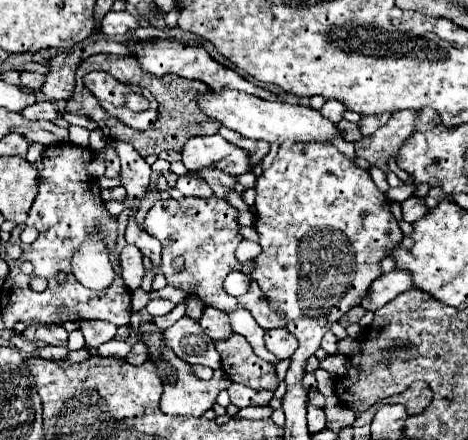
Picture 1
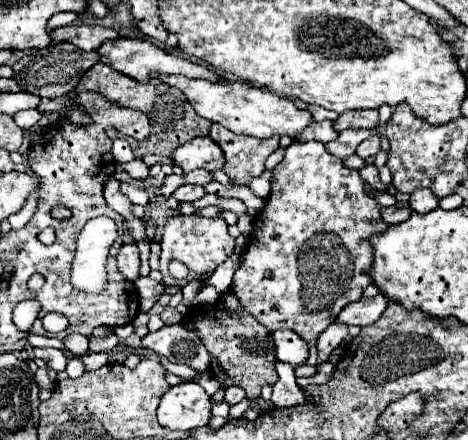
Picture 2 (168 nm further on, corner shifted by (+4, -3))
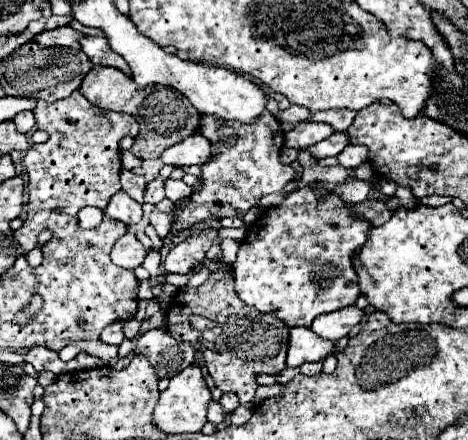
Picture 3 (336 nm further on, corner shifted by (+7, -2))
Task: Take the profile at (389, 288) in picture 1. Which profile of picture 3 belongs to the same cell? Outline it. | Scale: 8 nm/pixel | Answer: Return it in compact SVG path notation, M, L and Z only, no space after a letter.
M352 305L348 309L338 309L338 311L316 317L316 321L312 323L310 329L318 337L324 337L328 341L338 341L340 337L346 337L350 333L350 329L362 321L364 315L366 315L366 309Z

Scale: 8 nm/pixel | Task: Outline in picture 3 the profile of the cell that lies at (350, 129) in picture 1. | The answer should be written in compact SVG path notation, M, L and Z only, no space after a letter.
M332 133L328 139L308 147L308 151L312 153L312 157L316 159L324 159L324 157L332 157L332 155L338 155L346 145L348 145L348 135L346 133Z

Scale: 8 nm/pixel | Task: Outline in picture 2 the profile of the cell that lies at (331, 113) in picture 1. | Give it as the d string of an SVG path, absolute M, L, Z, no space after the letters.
M323 120L323 122L311 122L311 126L307 126L303 132L299 132L295 136L297 142L309 142L309 140L317 140L317 142L331 142L337 138L337 132L333 128L331 120Z

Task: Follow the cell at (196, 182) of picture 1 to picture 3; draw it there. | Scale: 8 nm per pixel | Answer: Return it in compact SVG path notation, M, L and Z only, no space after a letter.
M168 179L168 181L166 181L166 197L168 197L172 203L178 203L180 199L190 197L190 195L192 195L192 187L186 185L184 181L174 181L174 179Z

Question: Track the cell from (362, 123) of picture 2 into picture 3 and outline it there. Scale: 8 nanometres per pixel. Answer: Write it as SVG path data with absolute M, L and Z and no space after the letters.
M332 109L332 111L316 111L310 119L312 121L324 121L334 131L346 131L356 117L356 111L352 109Z

